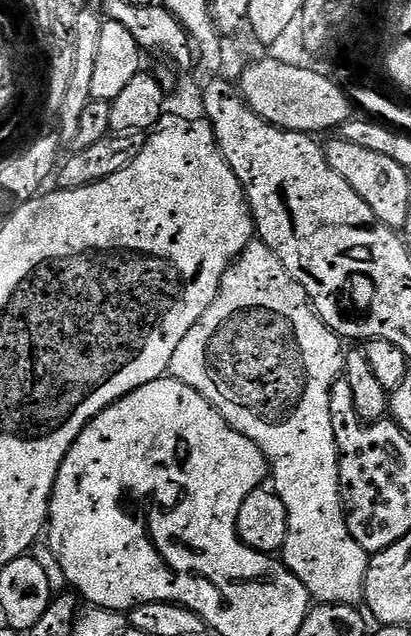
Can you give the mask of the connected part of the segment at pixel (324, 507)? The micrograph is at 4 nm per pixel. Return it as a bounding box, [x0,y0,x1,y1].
[169,241,369,605]

